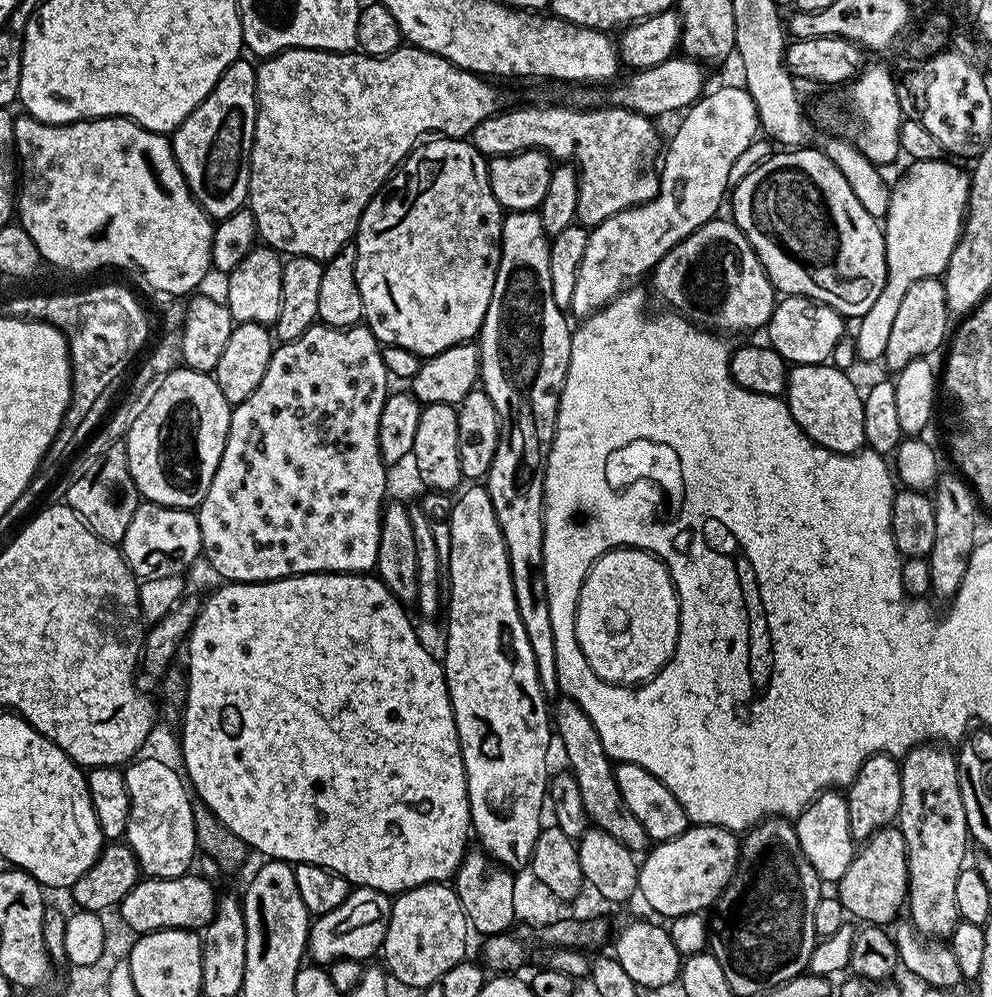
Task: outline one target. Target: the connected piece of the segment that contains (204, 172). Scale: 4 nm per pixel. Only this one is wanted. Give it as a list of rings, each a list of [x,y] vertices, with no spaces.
[[[251,59],[235,60],[218,78],[214,90],[171,133],[172,153],[186,178],[186,186],[213,221],[245,207],[252,143],[256,129],[256,69]]]

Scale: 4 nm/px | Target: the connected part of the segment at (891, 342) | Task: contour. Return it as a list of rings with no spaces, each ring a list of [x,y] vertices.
[[[927,277],[924,280],[914,282],[902,299],[902,306],[895,315],[894,326],[891,327],[890,338],[887,339],[883,363],[888,363],[892,370],[899,370],[910,362],[921,358],[931,357],[932,351],[945,343],[950,332],[950,313],[946,306],[946,290],[943,279]]]

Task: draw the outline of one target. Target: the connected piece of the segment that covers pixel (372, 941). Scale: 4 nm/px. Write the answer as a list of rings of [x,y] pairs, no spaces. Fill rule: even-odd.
[[[353,887],[346,902],[330,914],[322,914],[311,921],[308,929],[308,952],[317,965],[327,966],[335,960],[368,962],[372,955],[384,947],[386,930],[390,926],[393,897],[373,888]]]

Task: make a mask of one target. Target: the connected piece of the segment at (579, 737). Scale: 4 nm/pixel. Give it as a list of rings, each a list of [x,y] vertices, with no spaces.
[[[560,698],[556,702],[557,704],[554,704],[554,732],[558,737],[558,744],[564,747],[564,756],[569,764],[567,767],[575,776],[578,788],[581,790],[582,805],[585,807],[589,821],[606,834],[610,834],[610,838],[618,838],[618,842],[622,842],[622,846],[626,846],[632,852],[647,853],[650,841],[646,830],[642,822],[634,818],[634,813],[631,812],[630,806],[626,806],[618,790],[613,761],[602,746],[602,738],[598,738],[598,730],[594,730],[594,722],[586,718],[586,710],[582,710],[582,706],[578,706],[574,701]]]

